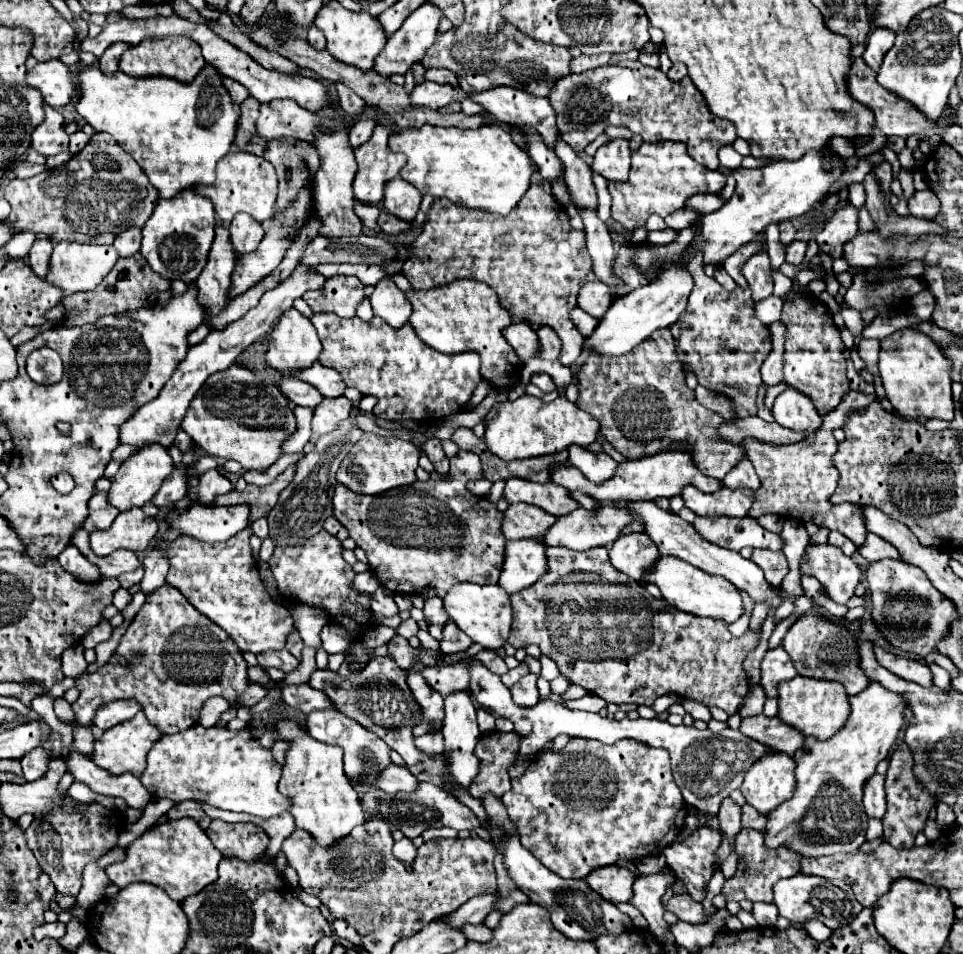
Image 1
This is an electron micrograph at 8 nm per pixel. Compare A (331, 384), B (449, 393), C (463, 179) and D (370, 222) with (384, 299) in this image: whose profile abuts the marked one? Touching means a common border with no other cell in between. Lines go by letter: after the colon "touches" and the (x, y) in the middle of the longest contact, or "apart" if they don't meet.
A: apart
B: touches (390, 324)
C: apart
D: apart

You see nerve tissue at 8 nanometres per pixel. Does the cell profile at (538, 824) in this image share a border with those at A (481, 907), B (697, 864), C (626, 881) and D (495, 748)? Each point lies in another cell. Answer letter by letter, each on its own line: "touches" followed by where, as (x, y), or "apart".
A: apart
B: touches (668, 844)
C: touches (599, 868)
D: touches (509, 789)

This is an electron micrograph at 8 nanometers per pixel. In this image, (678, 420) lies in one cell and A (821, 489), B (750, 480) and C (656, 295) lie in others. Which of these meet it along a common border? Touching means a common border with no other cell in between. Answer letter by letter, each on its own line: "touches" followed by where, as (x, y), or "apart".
A: touches (742, 449)
B: touches (732, 467)
C: touches (626, 352)

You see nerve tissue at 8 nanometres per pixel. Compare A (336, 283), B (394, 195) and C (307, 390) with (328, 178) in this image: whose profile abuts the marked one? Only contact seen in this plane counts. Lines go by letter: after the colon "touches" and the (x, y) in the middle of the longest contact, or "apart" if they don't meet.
A: apart
B: apart
C: apart

